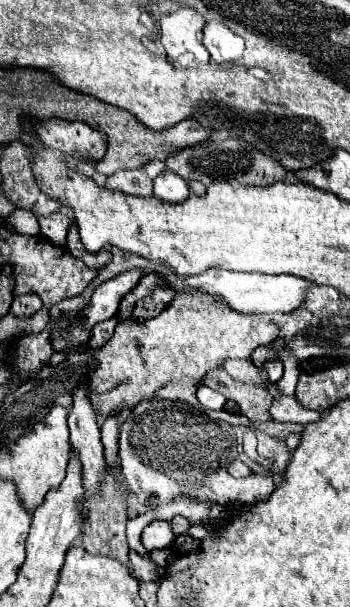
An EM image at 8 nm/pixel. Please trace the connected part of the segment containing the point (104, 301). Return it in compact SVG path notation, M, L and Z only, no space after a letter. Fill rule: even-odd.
M133 268L97 286L91 296L89 306L83 308L83 316L85 316L83 328L93 328L97 322L109 320L113 314L117 314L123 296L129 294L137 286L143 274L145 274L143 268Z

